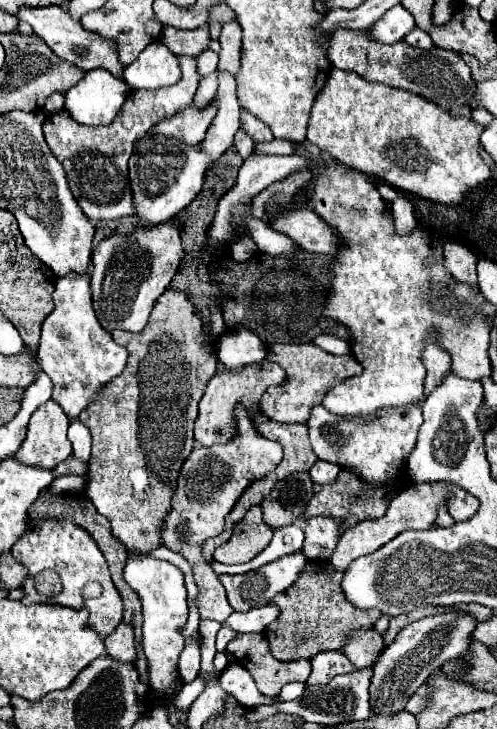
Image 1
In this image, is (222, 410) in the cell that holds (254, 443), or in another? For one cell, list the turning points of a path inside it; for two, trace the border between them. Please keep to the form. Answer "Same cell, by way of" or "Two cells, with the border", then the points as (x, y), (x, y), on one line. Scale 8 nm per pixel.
Two cells, with the border (196, 444), (207, 447), (216, 444), (227, 444), (228, 440), (236, 435), (233, 409), (239, 403), (245, 406), (251, 419), (255, 420)

